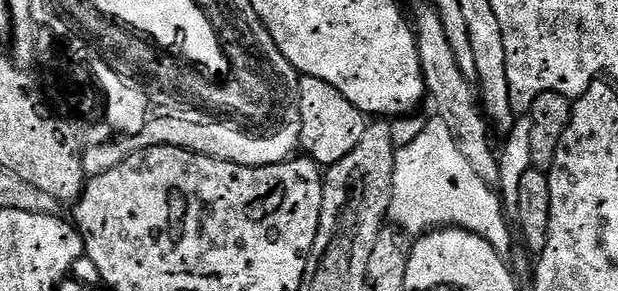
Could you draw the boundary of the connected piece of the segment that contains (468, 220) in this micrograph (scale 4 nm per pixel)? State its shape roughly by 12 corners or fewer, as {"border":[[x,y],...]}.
{"border":[[433,115],[395,156],[387,219],[512,246],[501,195]]}

